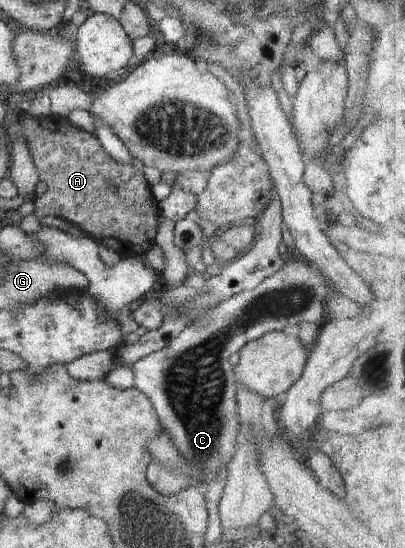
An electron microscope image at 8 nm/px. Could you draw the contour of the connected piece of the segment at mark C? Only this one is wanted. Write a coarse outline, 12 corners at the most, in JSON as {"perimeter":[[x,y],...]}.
{"perimeter":[[291,261],[130,367],[176,450],[214,481],[237,451],[231,355],[318,321]]}

